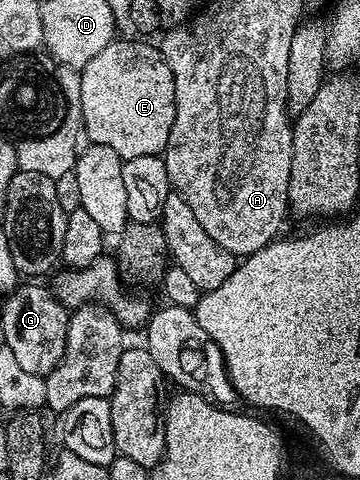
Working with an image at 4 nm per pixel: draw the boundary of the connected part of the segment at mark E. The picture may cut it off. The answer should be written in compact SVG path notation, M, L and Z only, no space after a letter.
M114 39L80 70L84 134L89 143L111 147L123 161L162 154L174 127L174 75L154 44L134 40Z

